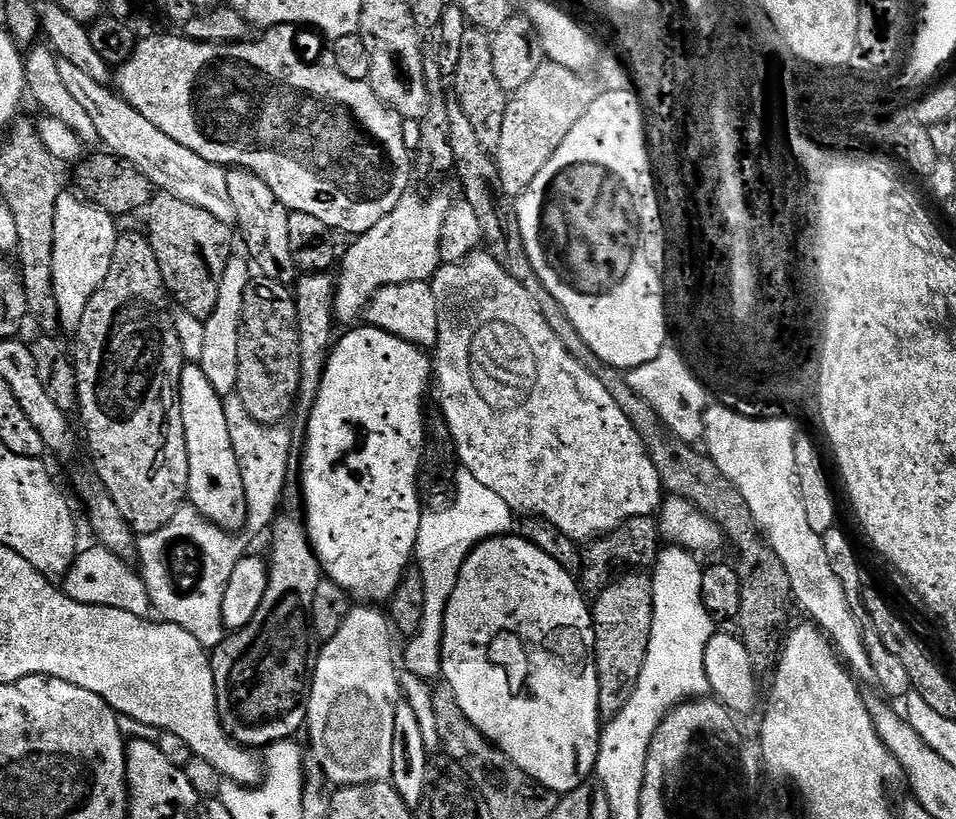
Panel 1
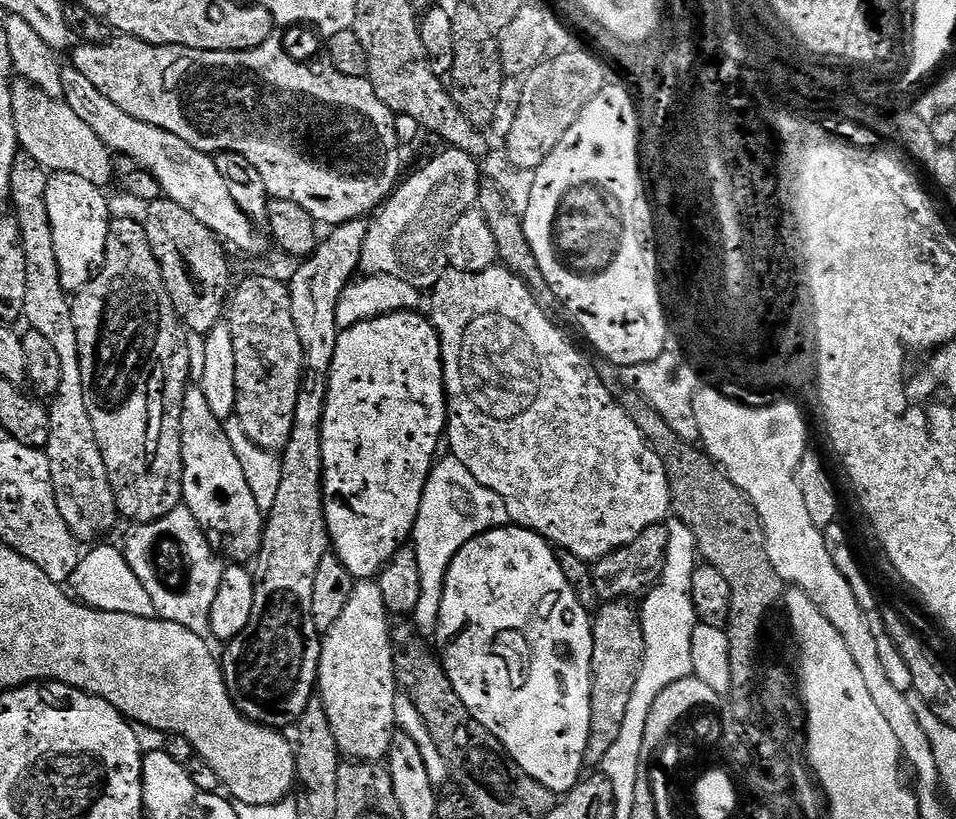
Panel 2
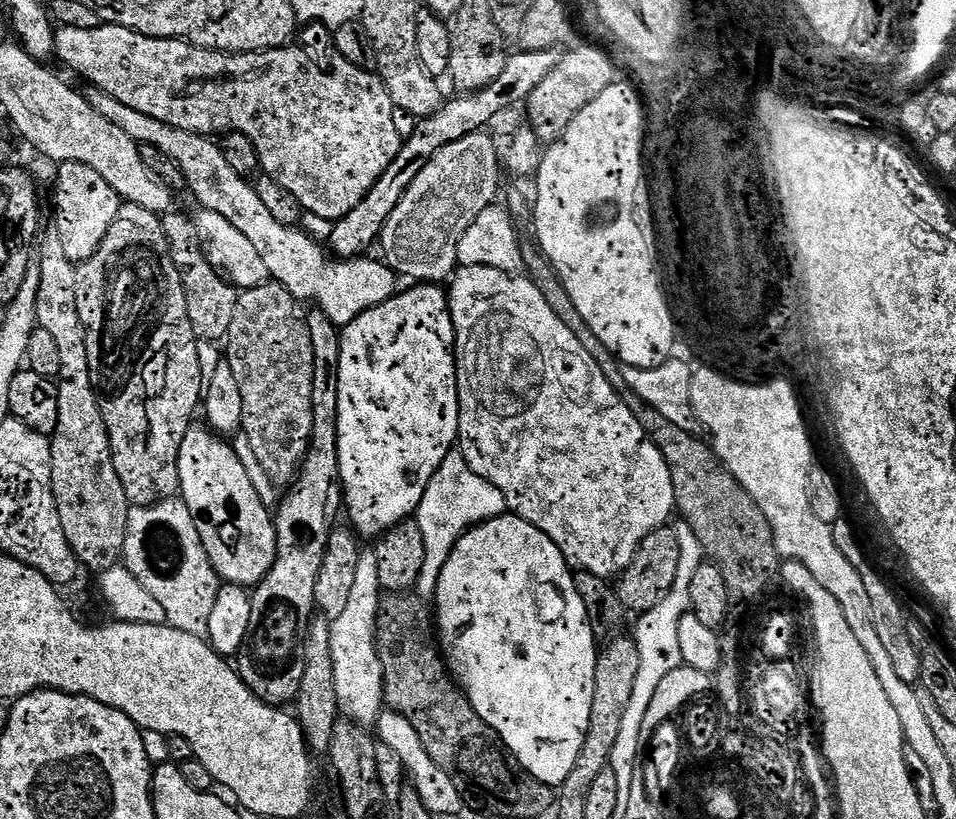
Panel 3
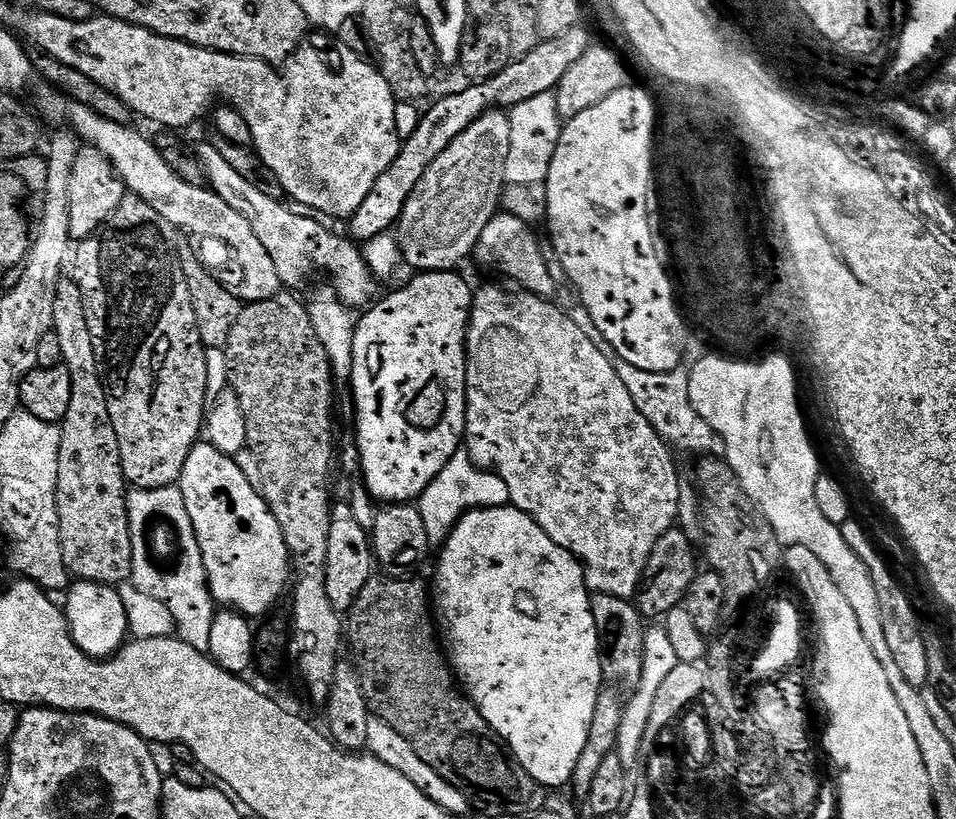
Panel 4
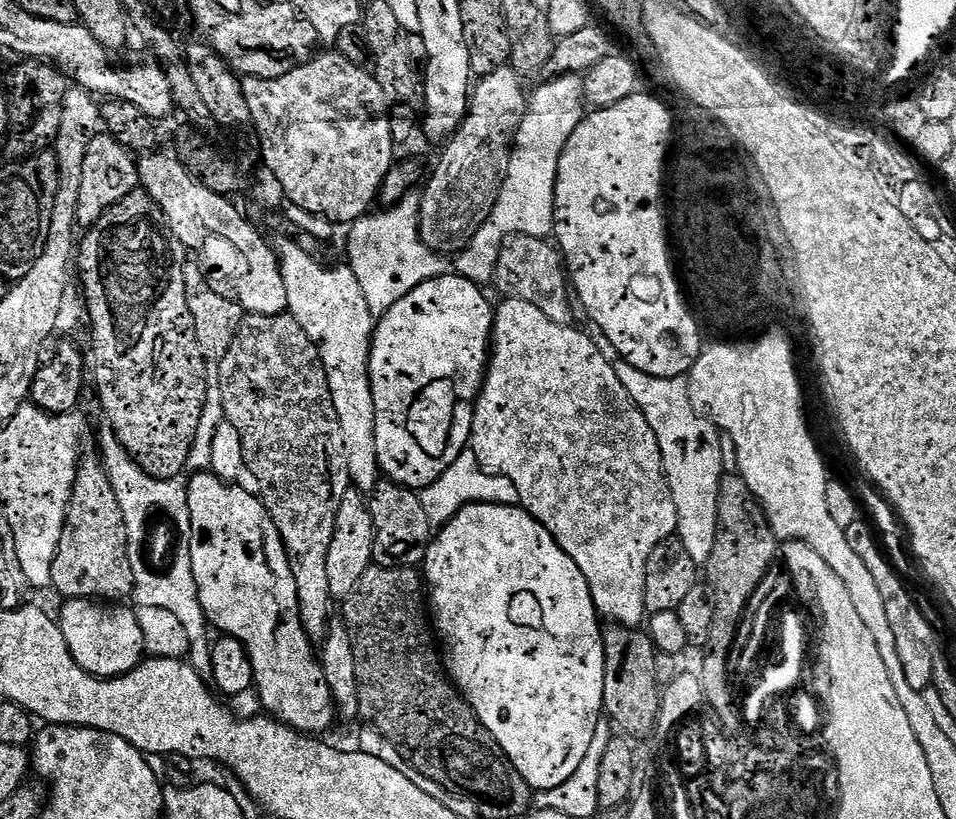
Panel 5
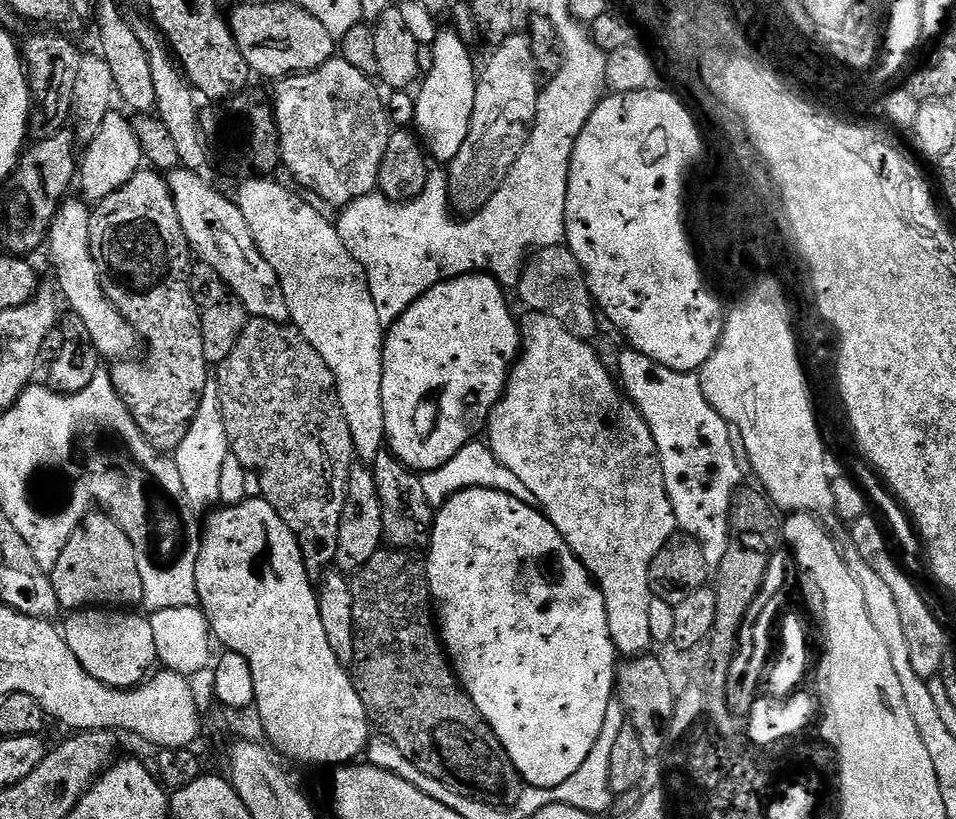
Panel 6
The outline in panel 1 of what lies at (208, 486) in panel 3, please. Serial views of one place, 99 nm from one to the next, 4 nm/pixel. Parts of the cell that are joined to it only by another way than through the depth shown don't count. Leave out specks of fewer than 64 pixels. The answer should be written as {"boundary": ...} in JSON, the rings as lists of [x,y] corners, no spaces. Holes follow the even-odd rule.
{"boundary":[[[185,363],[180,372],[180,409],[185,423],[186,450],[189,451],[187,503],[210,523],[230,533],[239,533],[247,520],[246,489],[226,426],[224,397],[220,396],[199,363]]]}

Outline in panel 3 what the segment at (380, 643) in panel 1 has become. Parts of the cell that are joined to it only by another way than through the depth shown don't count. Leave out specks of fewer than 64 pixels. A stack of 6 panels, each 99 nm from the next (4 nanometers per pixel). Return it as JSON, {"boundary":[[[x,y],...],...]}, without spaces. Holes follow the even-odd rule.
{"boundary":[[[361,551],[350,603],[339,618],[330,621],[330,654],[334,654],[334,690],[338,690],[340,711],[347,719],[365,726],[375,725],[386,708],[382,662],[376,649],[376,619],[380,613],[381,595],[376,553]]]}

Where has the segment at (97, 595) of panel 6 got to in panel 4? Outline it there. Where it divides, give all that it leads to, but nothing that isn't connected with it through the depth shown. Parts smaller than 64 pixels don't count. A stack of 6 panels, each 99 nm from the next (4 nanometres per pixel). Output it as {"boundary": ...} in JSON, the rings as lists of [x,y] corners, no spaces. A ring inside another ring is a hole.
{"boundary":[[[64,278],[56,285],[50,330],[58,334],[62,362],[66,370],[70,370],[70,406],[66,410],[63,424],[59,425],[60,445],[58,446],[58,486],[56,487],[56,513],[60,527],[64,567],[67,568],[69,577],[76,580],[119,586],[132,579],[132,539],[128,521],[130,488],[123,476],[118,439],[111,425],[110,413],[106,410],[106,390],[99,378],[93,340],[90,338],[90,326],[86,326],[86,310],[82,306],[82,298],[75,279]]]}

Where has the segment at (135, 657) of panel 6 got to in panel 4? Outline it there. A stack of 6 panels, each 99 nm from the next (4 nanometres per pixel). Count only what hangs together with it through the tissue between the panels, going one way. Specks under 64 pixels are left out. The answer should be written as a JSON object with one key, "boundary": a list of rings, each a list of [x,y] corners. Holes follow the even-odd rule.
{"boundary":[[[76,580],[69,583],[64,598],[62,607],[64,617],[68,620],[68,629],[76,645],[87,656],[94,660],[106,660],[110,656],[115,656],[117,650],[124,647],[130,633],[119,587],[89,580]]]}

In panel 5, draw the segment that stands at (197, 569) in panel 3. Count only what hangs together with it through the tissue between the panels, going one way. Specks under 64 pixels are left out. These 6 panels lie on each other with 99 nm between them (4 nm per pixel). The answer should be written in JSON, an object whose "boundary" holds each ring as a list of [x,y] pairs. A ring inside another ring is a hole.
{"boundary":[[[112,434],[102,437],[100,444],[104,447],[102,463],[122,506],[128,547],[134,553],[135,603],[139,606],[162,606],[162,610],[170,610],[170,614],[175,614],[178,622],[186,626],[188,637],[206,639],[210,625],[204,617],[202,602],[198,602],[198,590],[190,562],[192,528],[187,487],[182,486],[179,479],[159,480],[151,477],[135,463]]]}

